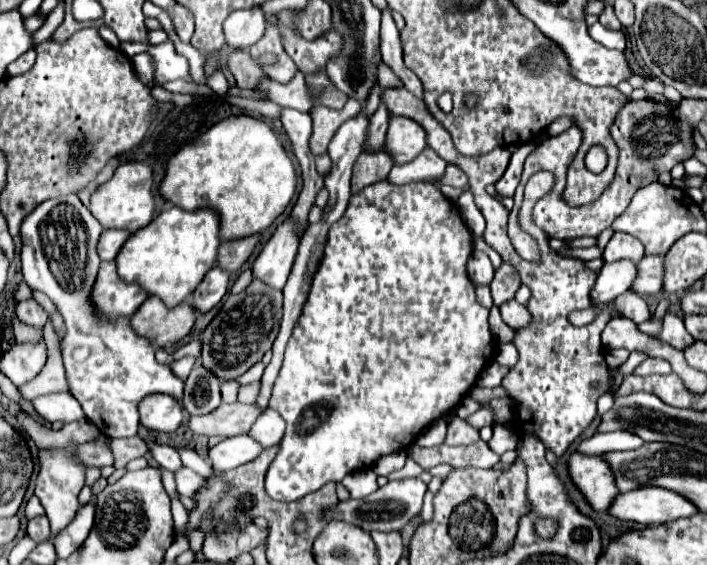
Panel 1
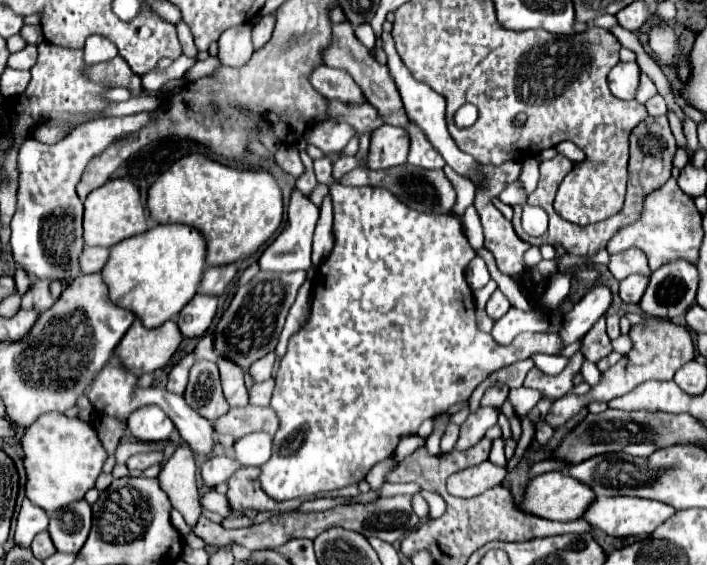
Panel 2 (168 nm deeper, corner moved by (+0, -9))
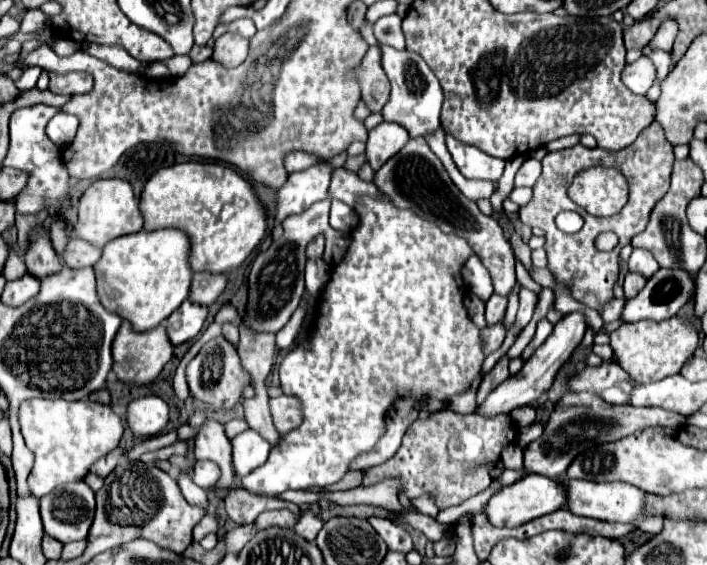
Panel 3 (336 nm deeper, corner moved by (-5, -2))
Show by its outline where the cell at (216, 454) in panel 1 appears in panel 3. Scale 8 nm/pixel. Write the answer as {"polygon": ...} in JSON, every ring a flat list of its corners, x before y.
{"polygon":[[197,461,193,467,193,483,197,483,203,489,209,489,217,483,221,471,215,463,211,461]]}

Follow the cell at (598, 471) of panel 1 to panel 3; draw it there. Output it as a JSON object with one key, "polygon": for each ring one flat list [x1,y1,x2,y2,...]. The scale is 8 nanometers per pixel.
{"polygon":[[523,475,509,487,501,487,485,505,483,513,495,527,519,527,531,519,543,517,547,513,553,513,557,509,565,507,565,485,561,485,555,479,543,477,543,475]]}

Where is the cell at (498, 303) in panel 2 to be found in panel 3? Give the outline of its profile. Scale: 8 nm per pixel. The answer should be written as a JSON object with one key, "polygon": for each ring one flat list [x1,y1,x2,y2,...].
{"polygon":[[491,295,491,299,487,301,487,307,485,307,487,325,495,325,495,321,503,321,505,309,507,309,507,297]]}

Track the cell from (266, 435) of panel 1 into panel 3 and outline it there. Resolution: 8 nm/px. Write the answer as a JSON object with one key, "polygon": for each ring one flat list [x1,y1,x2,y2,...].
{"polygon":[[247,429,231,439,233,443,233,467,239,477,245,477,267,461,271,445,253,429]]}

